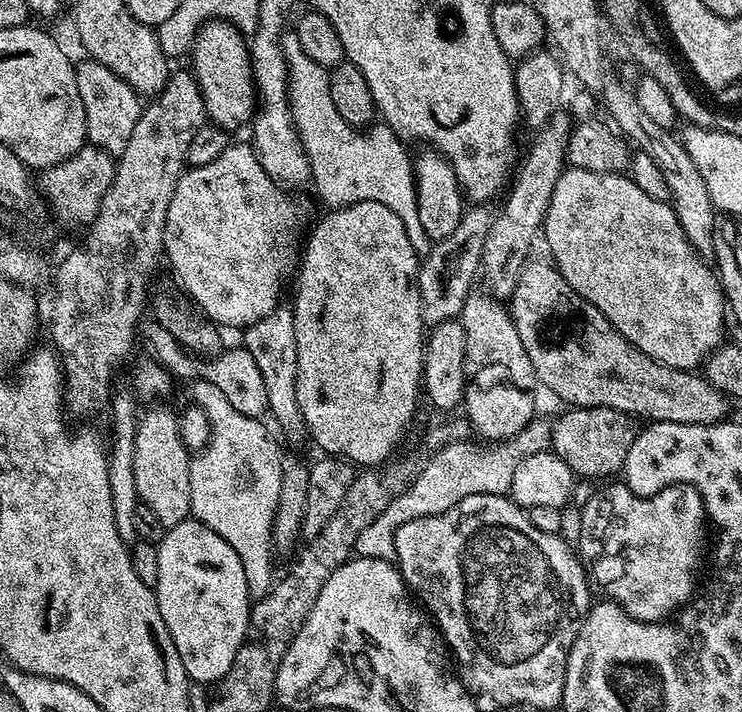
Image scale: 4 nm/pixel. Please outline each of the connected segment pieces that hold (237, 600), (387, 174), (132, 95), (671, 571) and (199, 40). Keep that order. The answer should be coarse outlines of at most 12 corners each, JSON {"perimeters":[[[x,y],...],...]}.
{"perimeters":[[[195,518],[158,545],[154,591],[189,681],[248,639],[246,570]],[[288,92],[325,209],[382,202],[427,252],[413,157],[353,128],[324,92]],[[75,65],[87,143],[114,158],[142,111],[133,88],[109,67]],[[689,484],[597,487],[591,579],[659,624],[697,591],[704,503]],[[229,20],[196,33],[190,71],[207,119],[247,125],[258,107],[252,53]]]}

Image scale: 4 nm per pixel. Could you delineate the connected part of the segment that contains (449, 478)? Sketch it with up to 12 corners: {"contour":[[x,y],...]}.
{"contour":[[533,418],[509,440],[448,444],[356,538],[357,557],[395,561],[398,526],[470,494],[510,493],[518,462],[552,447]]}

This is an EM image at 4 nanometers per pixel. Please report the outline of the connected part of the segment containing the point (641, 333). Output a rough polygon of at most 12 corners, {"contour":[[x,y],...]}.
{"contour":[[569,167],[551,263],[631,344],[699,369],[725,339],[715,267],[668,200]]}

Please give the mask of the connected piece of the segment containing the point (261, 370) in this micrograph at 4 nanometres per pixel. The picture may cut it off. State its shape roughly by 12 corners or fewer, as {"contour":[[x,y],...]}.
{"contour":[[291,307],[243,329],[266,386],[268,412],[305,431]]}

